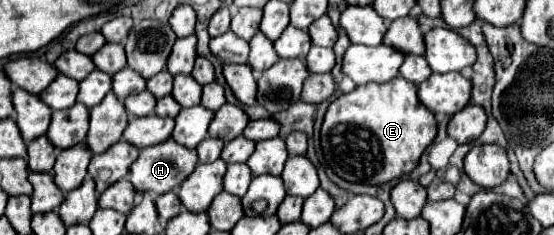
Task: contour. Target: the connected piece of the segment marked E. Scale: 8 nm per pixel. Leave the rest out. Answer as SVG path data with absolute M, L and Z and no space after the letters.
M400 76L384 84L358 86L350 94L332 100L320 130L320 146L326 164L348 182L374 186L412 172L434 138L434 114L420 104L416 86L408 80L400 80Z

